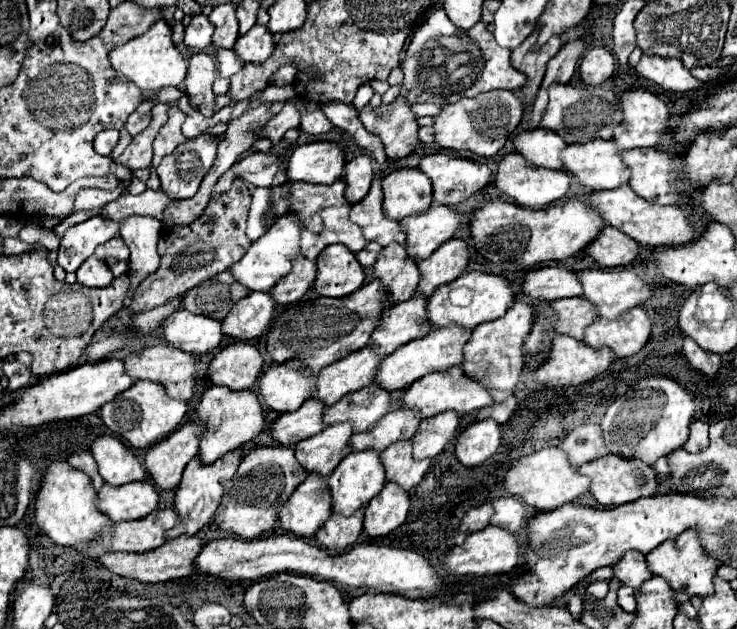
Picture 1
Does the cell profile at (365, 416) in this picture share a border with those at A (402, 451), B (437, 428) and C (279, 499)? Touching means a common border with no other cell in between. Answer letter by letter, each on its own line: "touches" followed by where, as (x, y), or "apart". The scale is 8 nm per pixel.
A: apart
B: apart
C: apart

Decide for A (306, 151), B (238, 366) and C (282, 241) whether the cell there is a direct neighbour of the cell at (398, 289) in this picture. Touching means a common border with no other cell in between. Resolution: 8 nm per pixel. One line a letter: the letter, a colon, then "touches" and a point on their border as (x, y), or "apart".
A: apart
B: apart
C: apart

